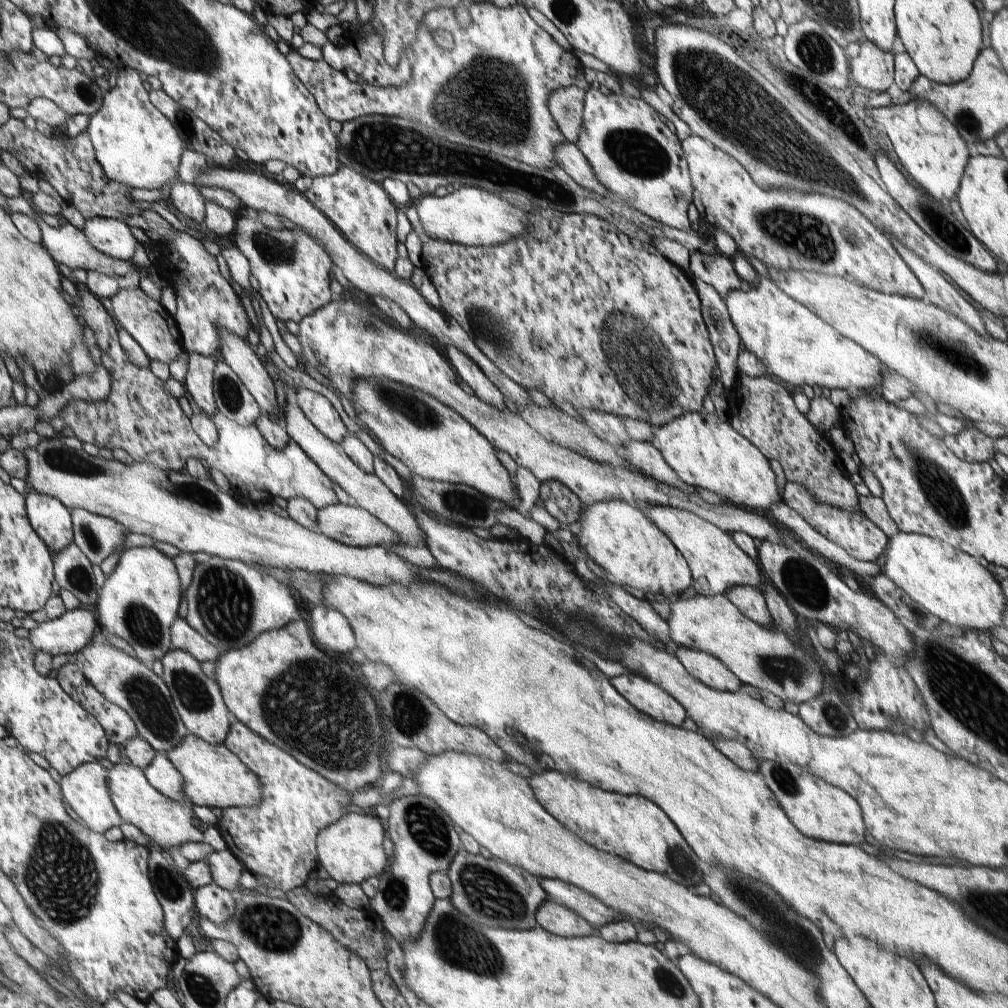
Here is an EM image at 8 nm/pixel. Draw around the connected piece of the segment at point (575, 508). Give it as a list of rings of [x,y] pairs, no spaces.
[[[549,480],[539,486],[539,498],[545,510],[565,526],[567,522],[577,522],[581,518],[581,500],[561,482]]]

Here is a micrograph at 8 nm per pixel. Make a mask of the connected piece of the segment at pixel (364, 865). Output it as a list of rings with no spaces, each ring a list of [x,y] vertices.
[[[345,814],[335,824],[329,824],[323,832],[317,834],[317,860],[319,874],[329,876],[333,884],[361,884],[371,876],[379,876],[387,868],[387,860],[381,848],[383,828],[377,822],[377,816],[365,814]]]

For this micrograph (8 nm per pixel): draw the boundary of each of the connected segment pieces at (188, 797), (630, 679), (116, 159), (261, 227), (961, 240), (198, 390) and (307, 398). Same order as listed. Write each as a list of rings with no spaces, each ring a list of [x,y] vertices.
[[[187,734],[179,746],[165,752],[175,770],[183,778],[183,798],[189,806],[207,806],[207,808],[253,808],[261,802],[259,778],[223,744],[209,744],[199,736]]]
[[[631,672],[623,676],[613,676],[609,678],[609,682],[633,708],[651,716],[653,720],[679,728],[687,718],[685,708],[669,692],[643,676]]]
[[[119,66],[115,86],[103,92],[101,108],[89,116],[83,134],[89,136],[95,160],[109,180],[127,188],[151,190],[173,182],[183,142],[175,126],[149,102],[149,92],[141,82],[137,70]]]
[[[237,214],[233,244],[247,258],[251,268],[249,272],[259,284],[257,292],[275,320],[293,320],[297,324],[327,304],[331,256],[329,250],[325,250],[325,246],[305,230],[299,230],[297,226],[291,230],[269,230],[265,224]]]
[[[883,152],[875,156],[875,166],[877,166],[879,176],[881,176],[881,182],[883,182],[881,186],[887,190],[887,194],[913,218],[913,222],[915,222],[927,236],[931,236],[931,240],[933,240],[939,248],[943,248],[947,254],[951,254],[951,256],[955,256],[955,258],[959,258],[959,260],[971,264],[973,268],[979,268],[979,270],[987,272],[987,274],[995,274],[995,272],[997,272],[993,254],[991,254],[971,232],[967,232],[959,222],[955,222],[955,218],[953,218],[951,210],[949,210],[949,204],[947,204],[945,200],[939,202],[939,200],[931,198],[929,194],[921,194],[921,188],[917,190],[915,186],[911,186],[911,184],[899,174],[899,170],[885,158]]]
[[[189,354],[187,374],[183,380],[183,388],[187,396],[207,414],[209,418],[215,412],[215,398],[213,398],[213,370],[217,364],[217,358],[205,358],[201,354]]]
[[[303,388],[303,390],[295,390],[295,400],[301,412],[311,420],[311,424],[319,432],[323,432],[329,440],[339,444],[349,434],[347,428],[341,424],[335,408],[329,404],[325,396]]]

